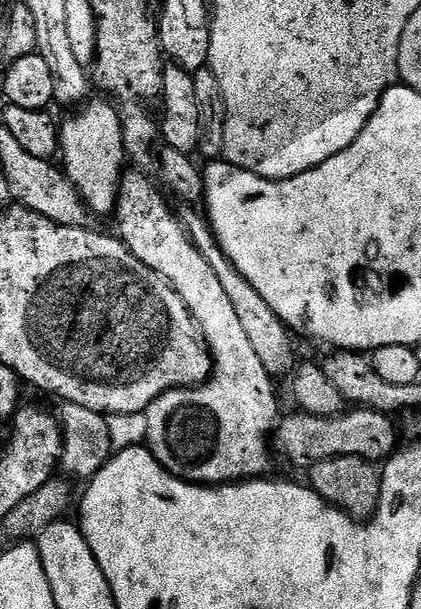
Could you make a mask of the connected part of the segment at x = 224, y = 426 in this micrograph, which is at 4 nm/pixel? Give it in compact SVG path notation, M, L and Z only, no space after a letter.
M127 171L118 183L118 202L114 205L113 219L118 219L117 235L137 260L144 262L148 270L156 270L160 278L164 278L184 298L184 306L192 314L198 324L206 346L210 349L212 371L210 379L203 384L195 384L192 388L170 388L160 398L146 407L148 422L145 447L176 478L187 480L189 484L205 484L217 486L231 482L241 482L247 478L262 478L267 475L272 457L272 436L279 419L278 396L274 393L275 381L264 370L264 362L256 355L256 350L248 342L246 331L236 315L236 309L224 294L224 286L220 286L220 278L212 271L212 266L204 262L197 246L190 238L185 223L174 217L170 204L158 193L158 188L145 176L145 171Z

